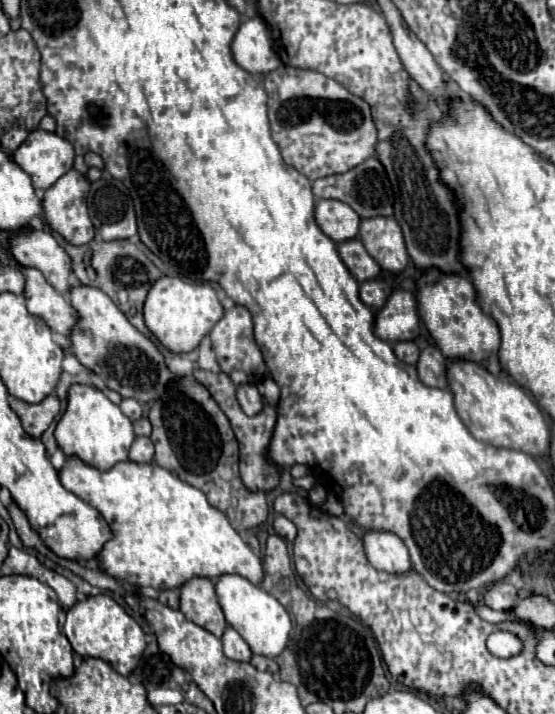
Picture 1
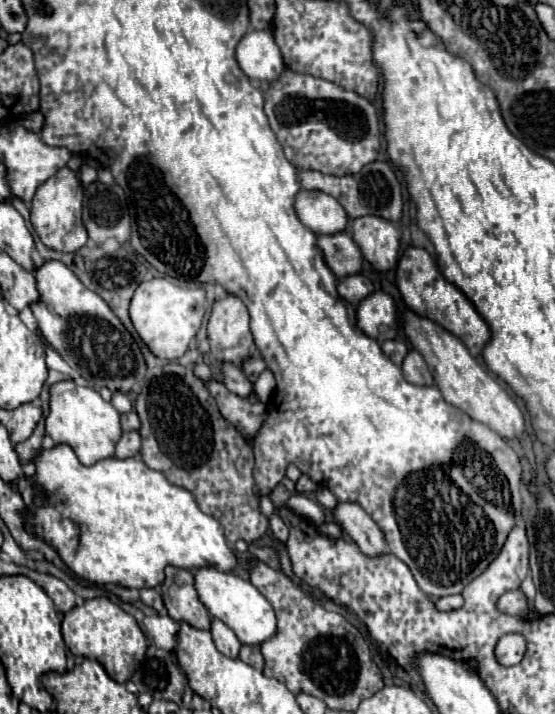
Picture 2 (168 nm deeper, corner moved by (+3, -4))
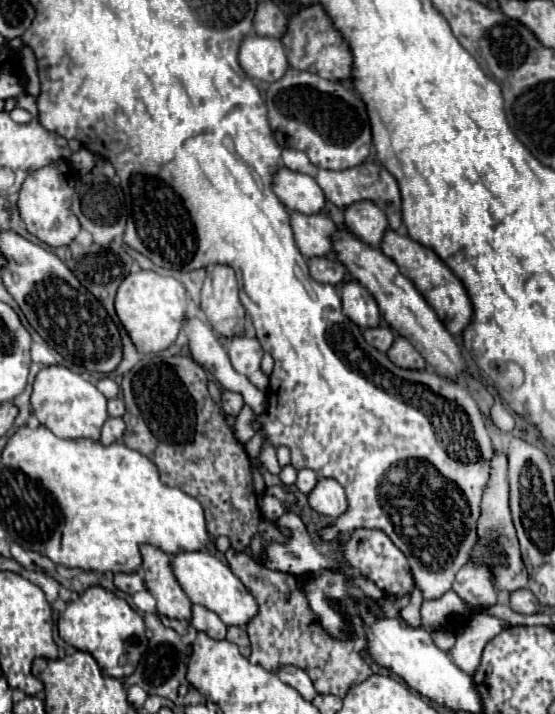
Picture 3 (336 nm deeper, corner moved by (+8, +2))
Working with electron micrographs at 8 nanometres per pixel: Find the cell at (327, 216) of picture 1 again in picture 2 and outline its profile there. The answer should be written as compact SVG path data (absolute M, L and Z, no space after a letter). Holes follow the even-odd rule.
M301 190L295 200L299 220L315 234L339 234L347 228L347 212L343 206L325 192Z

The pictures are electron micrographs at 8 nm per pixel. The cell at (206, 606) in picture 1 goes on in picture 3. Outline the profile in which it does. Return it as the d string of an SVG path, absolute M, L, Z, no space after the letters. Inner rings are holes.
M140 544L142 554L142 570L146 590L156 598L156 610L162 616L176 620L190 620L192 602L180 588L178 580L170 568L170 556L156 546Z

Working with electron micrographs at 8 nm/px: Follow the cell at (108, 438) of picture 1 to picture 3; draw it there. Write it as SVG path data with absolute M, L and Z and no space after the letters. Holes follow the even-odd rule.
M46 366L36 374L32 388L32 412L42 426L60 438L100 438L100 426L108 420L106 398L100 390L66 366Z

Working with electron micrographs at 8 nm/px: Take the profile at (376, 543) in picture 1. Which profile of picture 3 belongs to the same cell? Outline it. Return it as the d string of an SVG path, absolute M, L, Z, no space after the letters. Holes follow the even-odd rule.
M318 478L308 494L308 504L318 512L338 518L346 510L344 488L334 478Z

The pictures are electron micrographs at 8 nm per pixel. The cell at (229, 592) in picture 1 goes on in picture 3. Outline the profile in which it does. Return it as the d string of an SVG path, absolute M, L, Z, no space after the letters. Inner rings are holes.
M208 550L180 552L180 554L172 556L170 566L172 566L172 572L174 572L178 584L190 598L190 602L212 610L214 614L218 614L218 618L226 626L246 626L248 620L252 616L256 616L258 606L256 606L256 600L252 598L252 594L248 594L244 584L232 574L232 570L224 562L218 560L216 556L212 556Z

